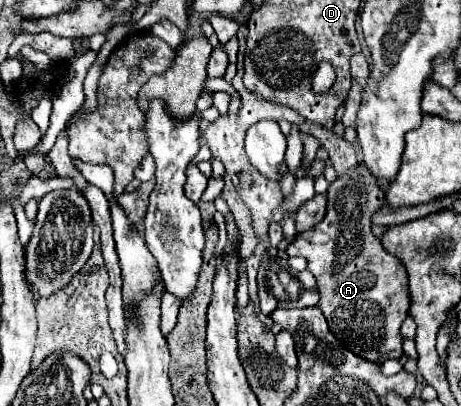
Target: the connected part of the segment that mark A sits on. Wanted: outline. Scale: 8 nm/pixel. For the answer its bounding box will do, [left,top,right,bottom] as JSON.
[286,163,410,363]

